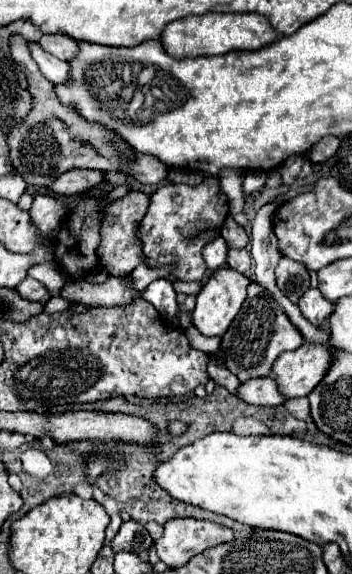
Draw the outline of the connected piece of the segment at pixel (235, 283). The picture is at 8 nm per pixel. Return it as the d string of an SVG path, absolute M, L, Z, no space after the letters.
M220 267L216 269L208 281L204 283L202 291L196 297L196 309L192 315L192 323L194 327L202 333L202 335L224 335L226 329L230 327L232 319L236 317L236 313L240 311L244 299L246 299L246 289L250 285L250 279L246 279L242 273L230 269L230 267Z

